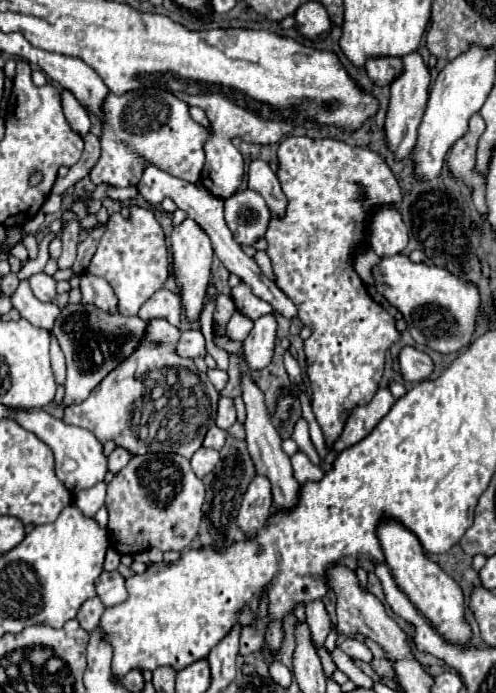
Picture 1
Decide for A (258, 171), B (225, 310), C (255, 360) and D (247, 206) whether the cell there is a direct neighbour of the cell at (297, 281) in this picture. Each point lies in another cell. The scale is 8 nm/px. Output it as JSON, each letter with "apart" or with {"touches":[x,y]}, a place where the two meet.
{"A":{"touches":[286,198]},"B":"apart","C":"apart","D":{"touches":[268,227]}}

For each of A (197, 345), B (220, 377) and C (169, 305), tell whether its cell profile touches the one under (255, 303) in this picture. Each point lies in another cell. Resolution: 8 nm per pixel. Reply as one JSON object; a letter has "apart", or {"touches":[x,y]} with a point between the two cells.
{"A":"apart","B":"apart","C":"apart"}

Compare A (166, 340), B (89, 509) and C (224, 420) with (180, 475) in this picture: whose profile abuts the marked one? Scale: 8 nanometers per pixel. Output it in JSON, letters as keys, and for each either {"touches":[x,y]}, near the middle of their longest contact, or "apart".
{"A":{"touches":[163,452]},"B":{"touches":[105,494]},"C":"apart"}

